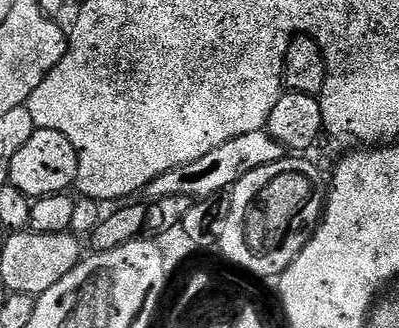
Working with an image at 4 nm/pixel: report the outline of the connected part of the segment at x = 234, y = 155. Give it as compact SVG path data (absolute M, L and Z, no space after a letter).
M265 128L249 132L246 136L237 136L237 140L229 140L229 144L221 144L221 148L213 148L213 152L201 156L201 160L193 160L193 164L181 164L181 168L159 174L157 180L150 182L141 194L151 202L165 196L185 196L192 200L208 198L230 191L242 178L249 176L249 172L257 172L257 168L269 168L269 164L277 164L288 154L281 140L274 138Z

